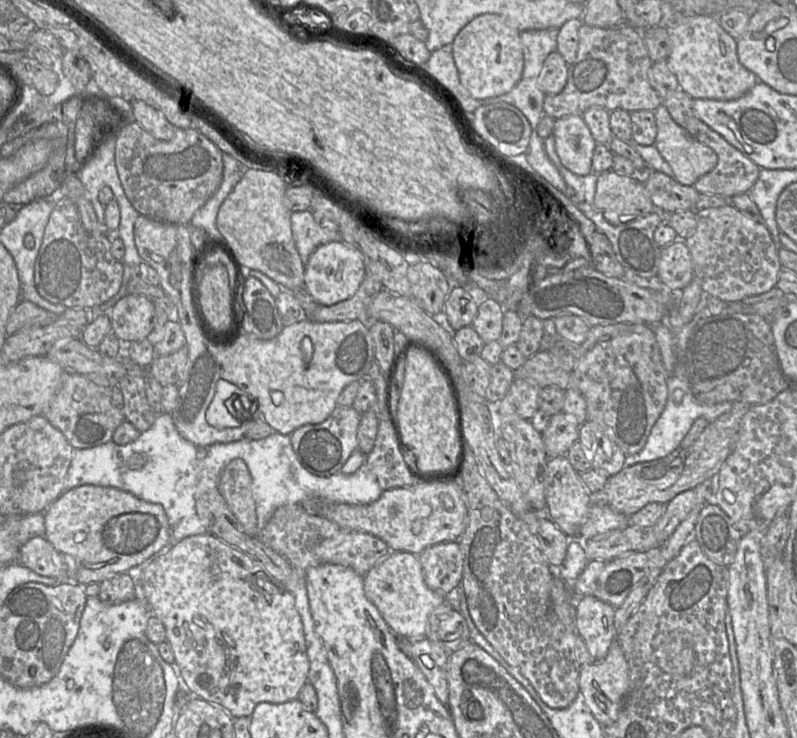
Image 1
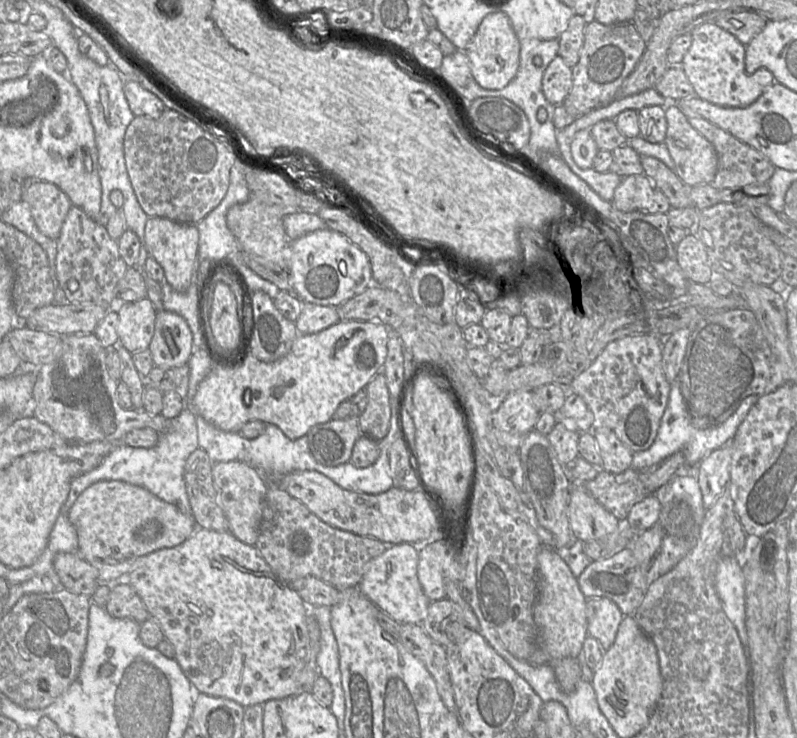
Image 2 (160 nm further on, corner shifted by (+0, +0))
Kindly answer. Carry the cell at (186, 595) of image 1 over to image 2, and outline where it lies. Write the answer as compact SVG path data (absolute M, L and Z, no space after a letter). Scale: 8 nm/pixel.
M197 528L181 544L142 557L128 576L150 618L157 621L164 638L174 647L174 659L196 692L228 698L249 707L310 691L302 690L310 607L272 571L255 546L241 542L229 531Z

